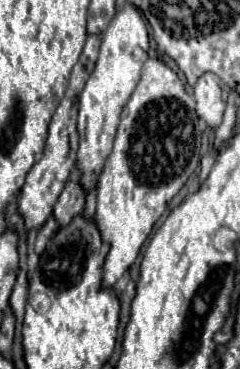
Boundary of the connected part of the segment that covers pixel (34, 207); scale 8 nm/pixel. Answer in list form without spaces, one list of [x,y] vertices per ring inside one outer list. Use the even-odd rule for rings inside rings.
[[[87,35],[85,41],[85,49],[77,61],[77,65],[71,71],[71,79],[69,79],[69,87],[65,93],[65,99],[59,103],[57,111],[53,113],[51,125],[49,125],[49,137],[47,137],[47,145],[45,145],[45,153],[41,157],[41,161],[37,161],[31,171],[27,173],[25,185],[21,189],[21,197],[19,197],[19,215],[23,217],[25,229],[33,231],[33,229],[41,229],[45,225],[45,221],[53,215],[53,207],[75,167],[75,153],[77,153],[77,107],[79,107],[79,95],[83,91],[83,83],[87,83],[97,57],[99,57],[99,47],[101,47],[101,39],[99,35]]]

